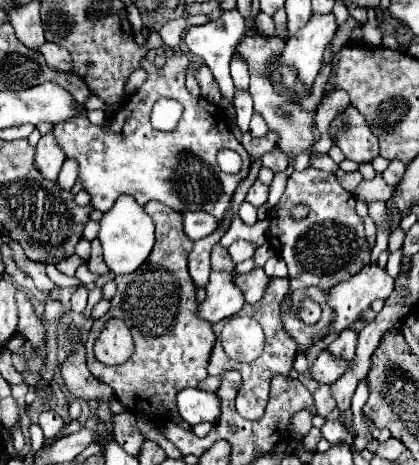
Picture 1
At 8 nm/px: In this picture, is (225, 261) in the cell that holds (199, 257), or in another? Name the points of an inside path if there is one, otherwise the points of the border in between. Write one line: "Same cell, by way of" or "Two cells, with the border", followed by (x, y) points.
Two cells, with the border (212, 270), (210, 264), (210, 254), (212, 248), (219, 242)

